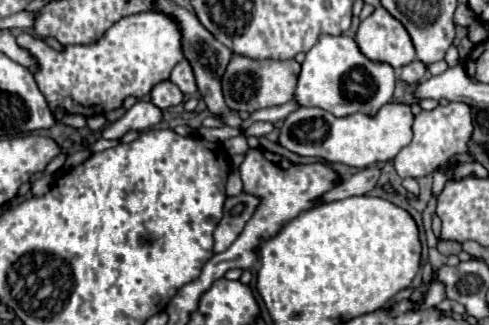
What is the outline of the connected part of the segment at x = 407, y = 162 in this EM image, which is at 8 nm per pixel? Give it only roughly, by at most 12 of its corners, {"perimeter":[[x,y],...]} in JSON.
{"perimeter":[[450,102],[414,118],[394,166],[420,178],[466,154],[470,106]]}

